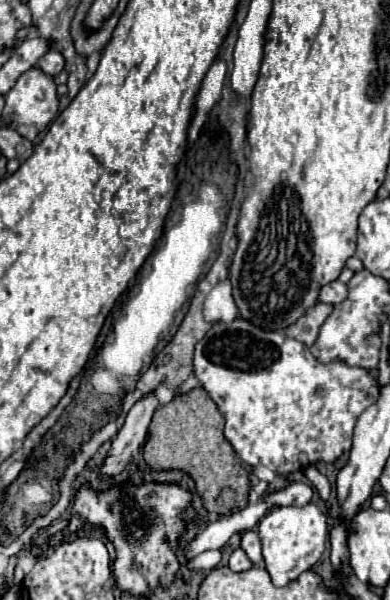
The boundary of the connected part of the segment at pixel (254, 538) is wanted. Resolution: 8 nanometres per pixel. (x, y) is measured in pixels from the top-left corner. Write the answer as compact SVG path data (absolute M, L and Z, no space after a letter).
M246 531L244 537L242 537L242 549L246 551L248 559L254 563L254 565L260 565L264 559L262 559L262 547L260 547L260 539L258 539L258 533L254 531Z

